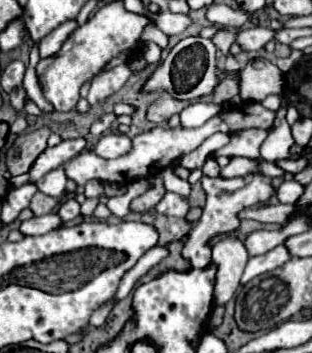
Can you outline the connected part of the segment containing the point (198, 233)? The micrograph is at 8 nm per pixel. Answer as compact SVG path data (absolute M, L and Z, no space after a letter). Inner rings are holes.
M252 173L246 177L236 177L236 179L202 177L202 187L204 187L208 199L206 199L206 207L204 207L200 221L196 223L196 227L192 227L192 231L188 233L188 237L184 241L184 249L182 249L184 259L190 259L200 247L208 245L212 237L222 235L222 233L232 233L238 227L238 213L240 211L244 211L260 201L266 201L274 193L274 189L258 173Z

